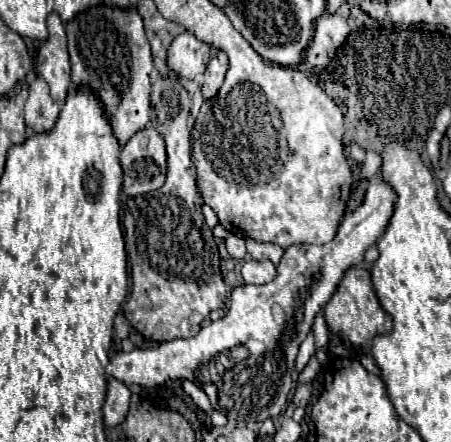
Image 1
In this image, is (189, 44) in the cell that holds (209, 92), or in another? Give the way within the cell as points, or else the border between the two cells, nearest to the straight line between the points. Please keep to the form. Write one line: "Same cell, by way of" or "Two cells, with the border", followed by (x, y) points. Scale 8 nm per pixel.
Two cells, with the border (199, 80), (201, 75), (204, 75), (204, 72), (208, 67), (208, 62), (211, 60), (211, 57), (213, 56), (214, 50)

